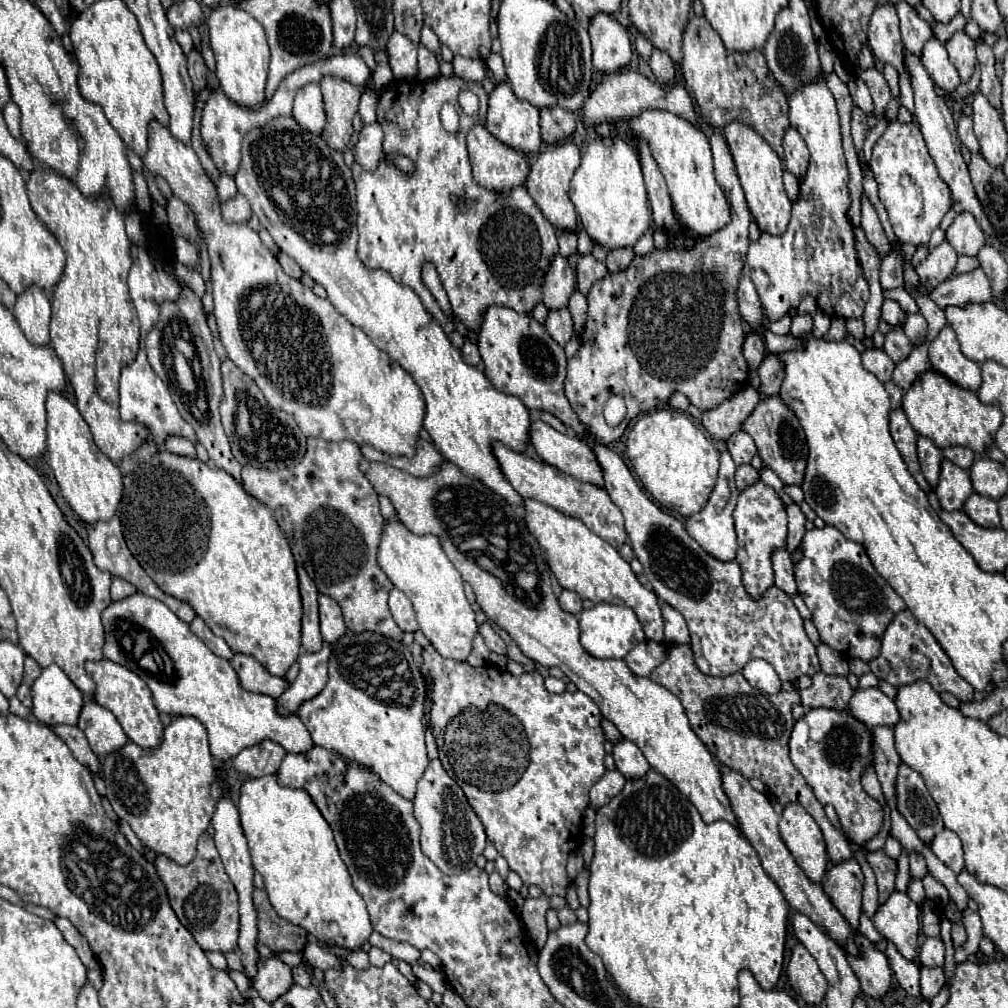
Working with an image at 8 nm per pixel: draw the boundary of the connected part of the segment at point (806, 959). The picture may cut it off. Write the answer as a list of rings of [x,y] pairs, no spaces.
[[[800,942],[792,950],[786,972],[790,986],[808,1006],[818,1006],[824,1000],[828,982],[820,972],[816,960],[812,958],[812,954]]]

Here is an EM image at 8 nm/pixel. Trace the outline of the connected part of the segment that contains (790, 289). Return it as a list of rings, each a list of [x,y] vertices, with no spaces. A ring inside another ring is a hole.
[[[820,78],[800,88],[798,92],[790,94],[788,106],[790,106],[790,114],[788,114],[790,124],[800,132],[800,136],[804,138],[810,150],[808,172],[804,174],[804,180],[800,182],[800,194],[794,200],[788,230],[780,236],[762,234],[756,242],[752,242],[748,248],[744,272],[752,278],[770,322],[792,314],[790,310],[796,310],[804,296],[812,296],[818,302],[818,308],[830,318],[844,318],[844,320],[862,318],[864,304],[868,302],[870,290],[868,290],[864,272],[860,268],[860,262],[856,260],[854,228],[848,220],[848,208],[852,200],[850,200],[850,190],[848,190],[848,168],[846,168],[846,160],[842,152],[842,136],[840,136],[840,122],[838,122],[834,96],[828,90],[824,78]]]

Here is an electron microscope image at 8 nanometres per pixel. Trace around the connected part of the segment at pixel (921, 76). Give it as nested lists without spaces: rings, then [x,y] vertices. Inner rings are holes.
[[[906,50],[904,62],[906,62],[906,68],[908,68],[908,72],[910,72],[910,82],[912,82],[912,90],[914,90],[914,106],[916,106],[914,114],[916,114],[916,118],[918,118],[918,126],[920,126],[920,132],[922,132],[922,136],[924,136],[924,140],[926,140],[926,146],[928,146],[928,150],[930,150],[930,156],[936,160],[940,178],[942,178],[942,180],[950,186],[950,190],[952,190],[952,198],[954,198],[954,206],[952,206],[952,208],[954,208],[956,212],[964,212],[964,210],[966,210],[966,212],[972,212],[972,214],[976,216],[976,220],[980,222],[982,230],[984,230],[988,236],[994,234],[992,224],[990,224],[990,220],[984,216],[984,212],[982,212],[982,208],[980,208],[980,202],[978,202],[978,198],[976,198],[974,186],[972,186],[972,182],[970,182],[968,166],[966,166],[964,158],[962,158],[962,152],[960,152],[960,140],[958,140],[958,134],[956,134],[956,122],[954,122],[954,118],[952,118],[952,114],[950,114],[950,110],[948,110],[944,98],[940,98],[940,96],[934,92],[934,82],[932,82],[932,78],[928,76],[926,68],[922,66],[922,62],[920,62],[920,58],[918,58],[916,54],[912,54],[912,52]]]

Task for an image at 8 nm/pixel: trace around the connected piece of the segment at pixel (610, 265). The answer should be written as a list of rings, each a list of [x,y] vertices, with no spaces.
[[[616,248],[608,252],[608,260],[606,260],[606,268],[608,272],[622,272],[624,268],[628,268],[628,264],[632,262],[634,252],[632,248]]]

